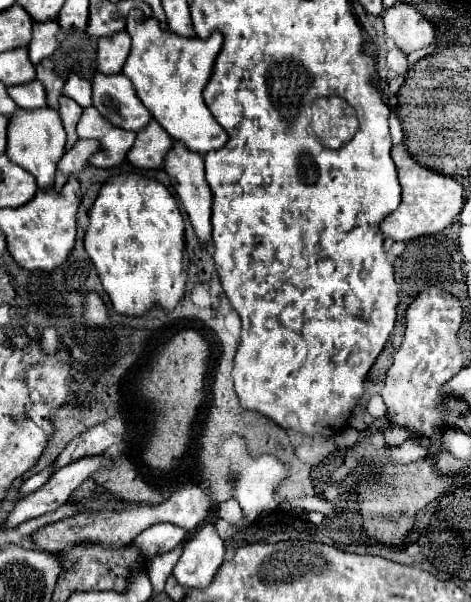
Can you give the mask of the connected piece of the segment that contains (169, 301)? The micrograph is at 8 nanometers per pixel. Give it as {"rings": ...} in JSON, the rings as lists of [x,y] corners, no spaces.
{"rings":[[[122,173],[110,177],[102,185],[90,209],[90,223],[84,235],[84,249],[98,271],[98,277],[112,301],[114,311],[122,315],[142,315],[154,305],[174,309],[184,297],[188,277],[184,259],[184,219],[172,193],[156,179],[138,173]]]}

